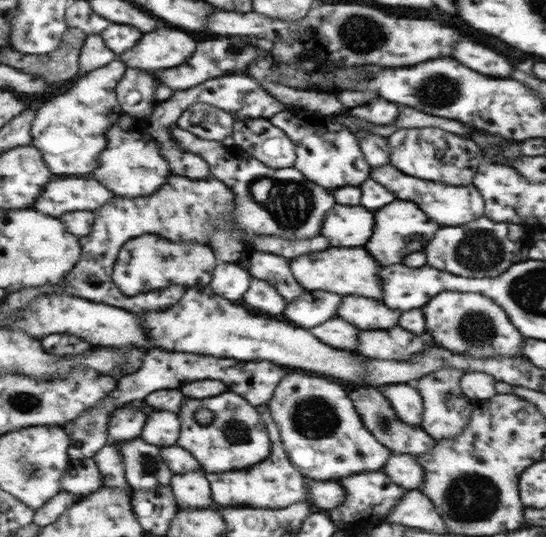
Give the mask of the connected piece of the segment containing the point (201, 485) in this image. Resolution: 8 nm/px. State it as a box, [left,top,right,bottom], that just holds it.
[171,469,216,509]

